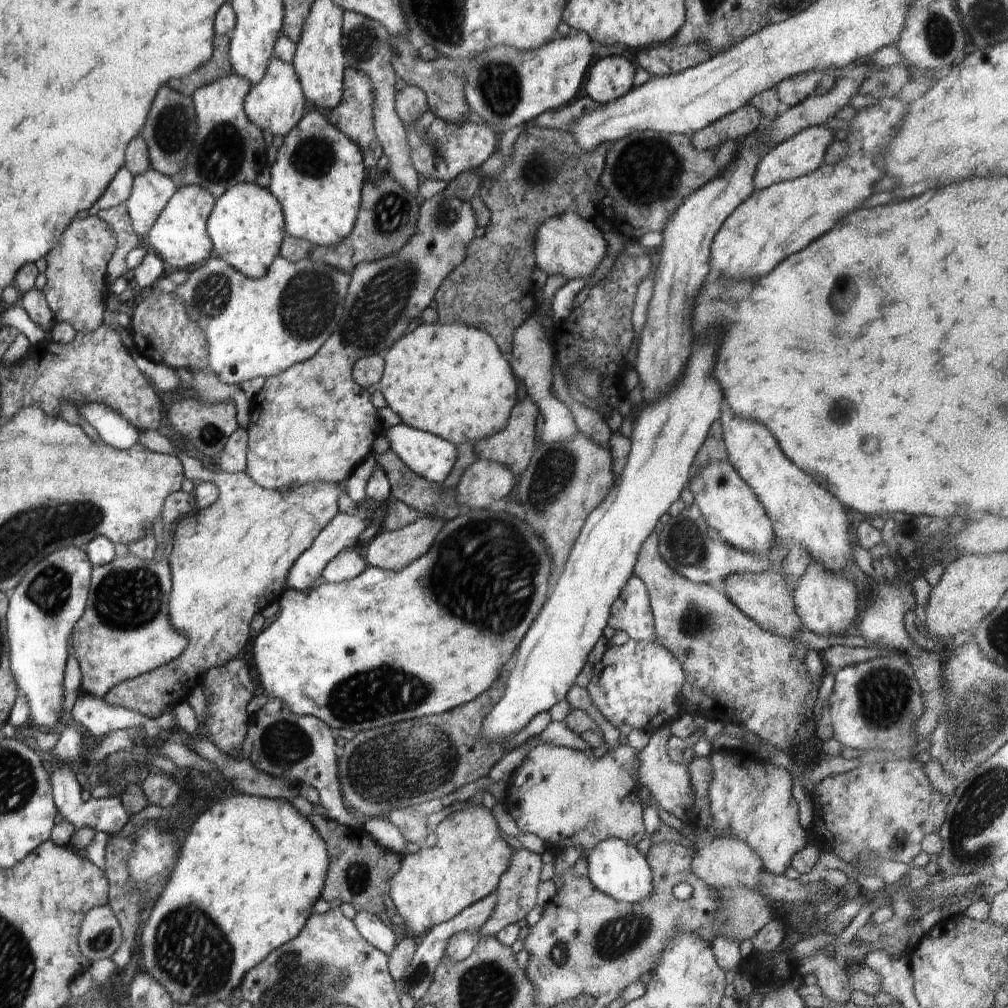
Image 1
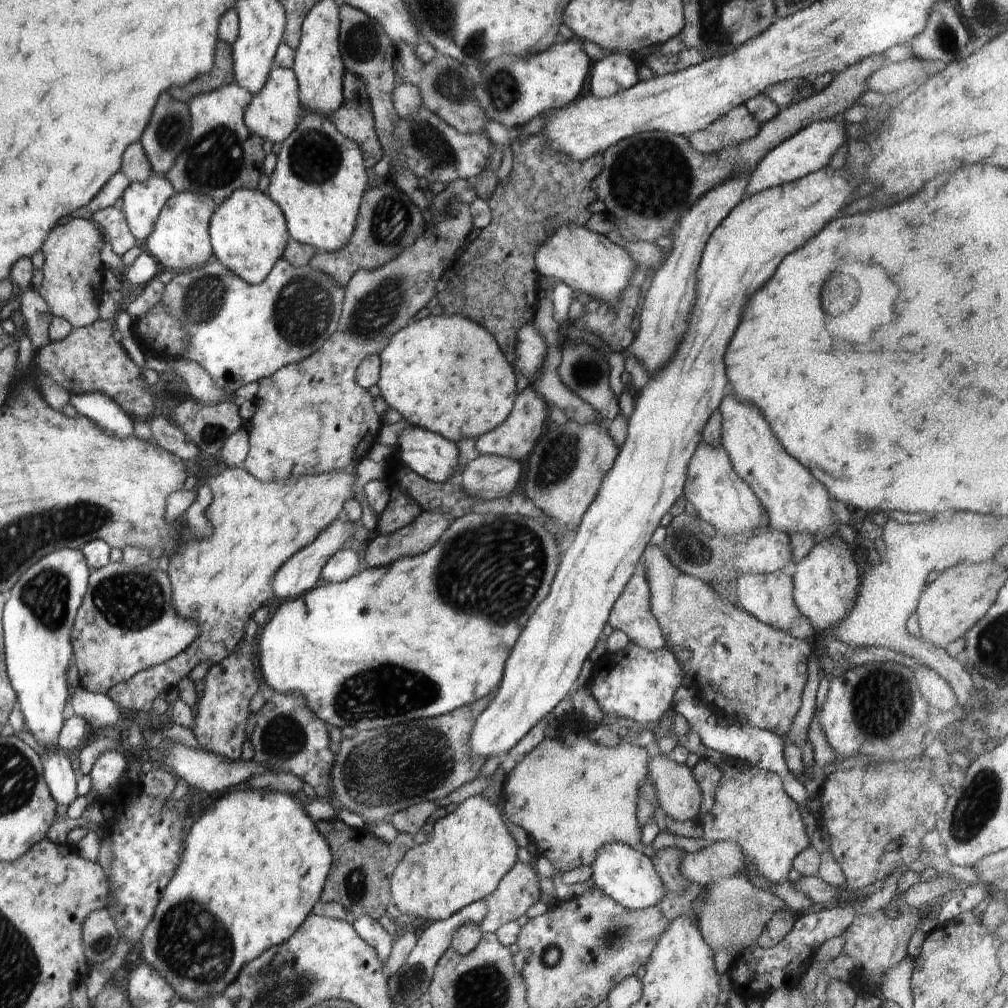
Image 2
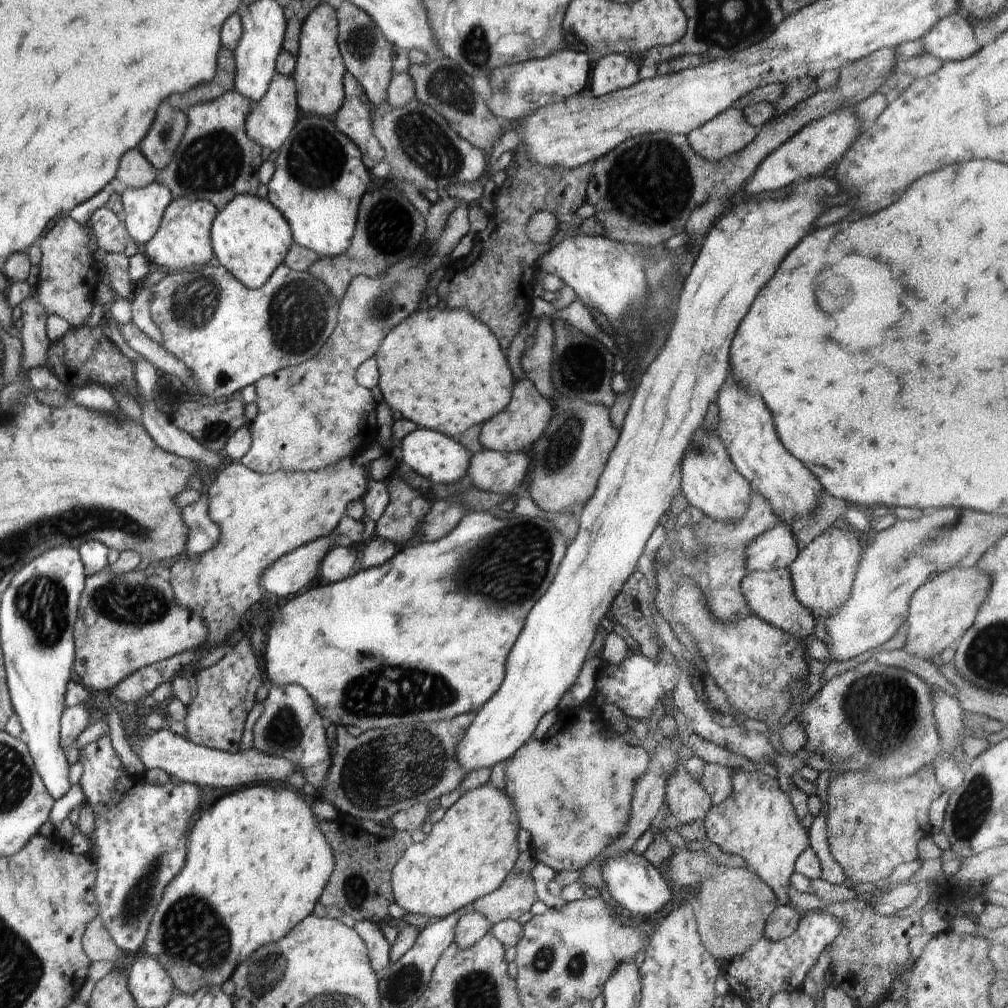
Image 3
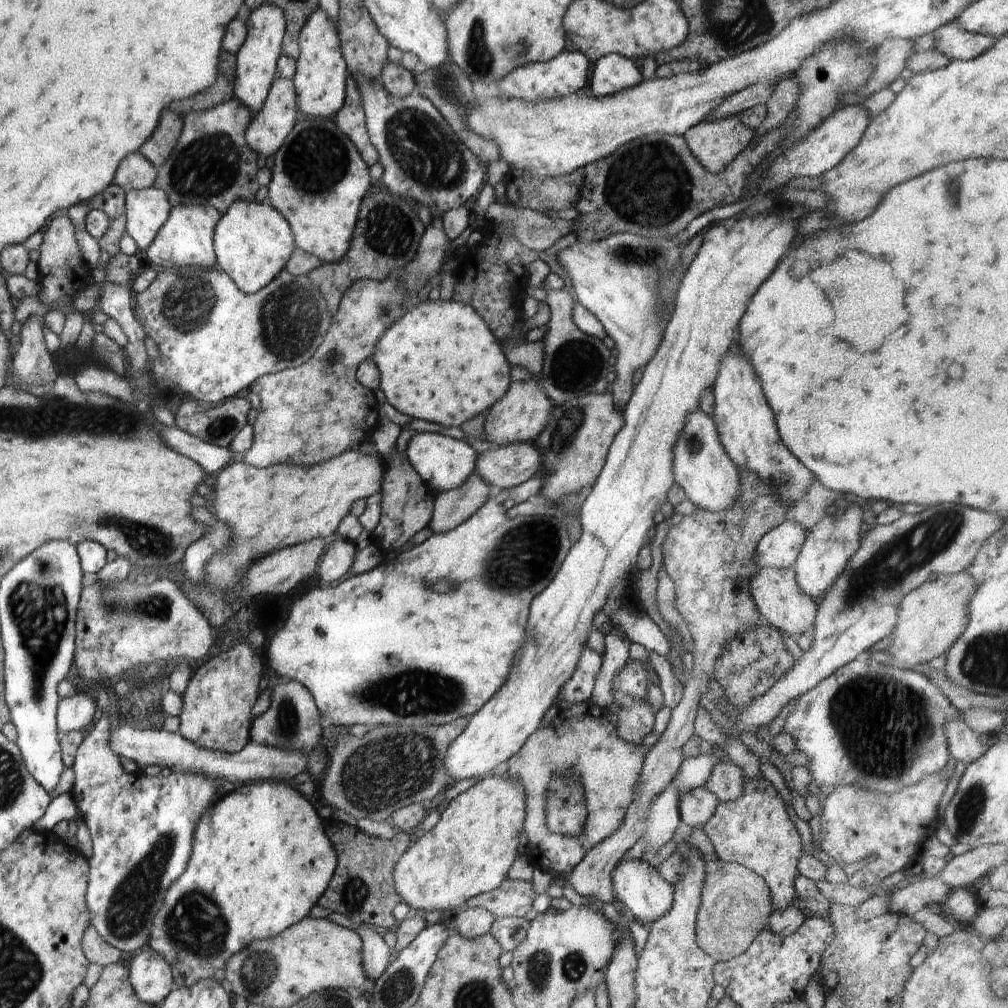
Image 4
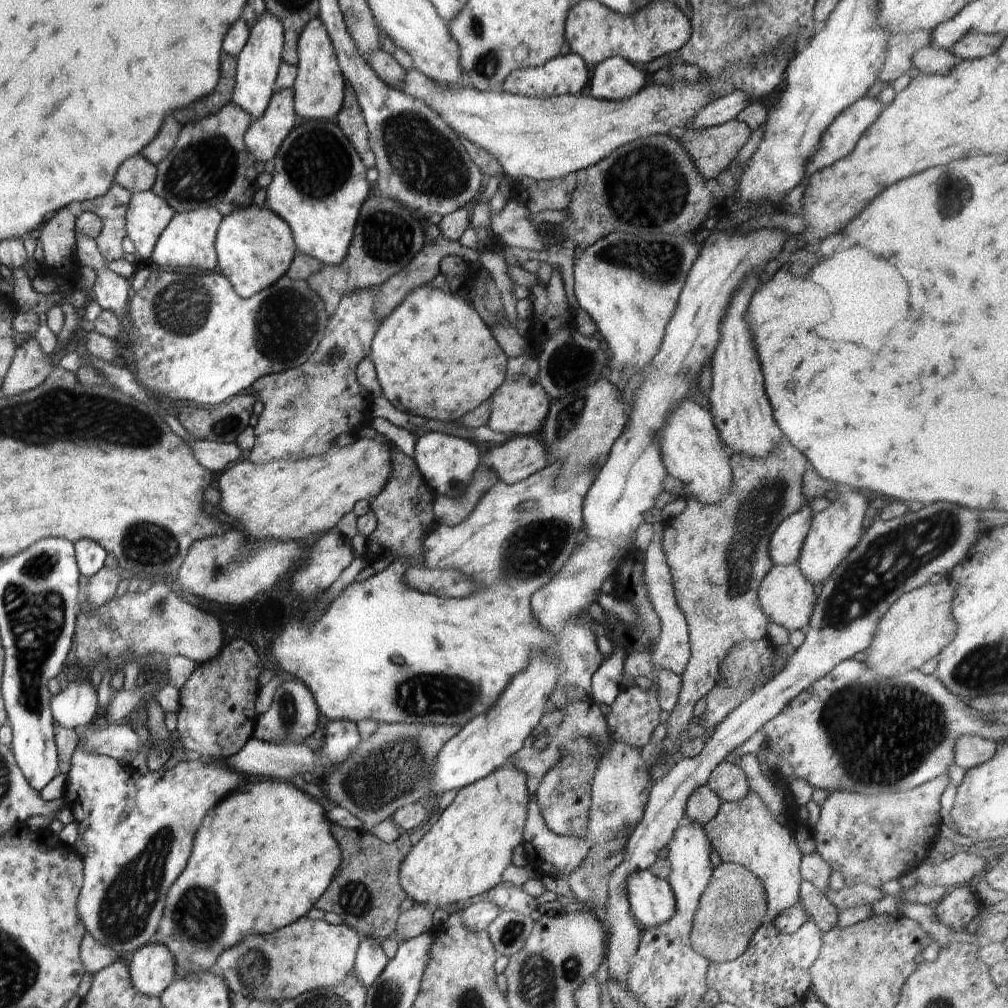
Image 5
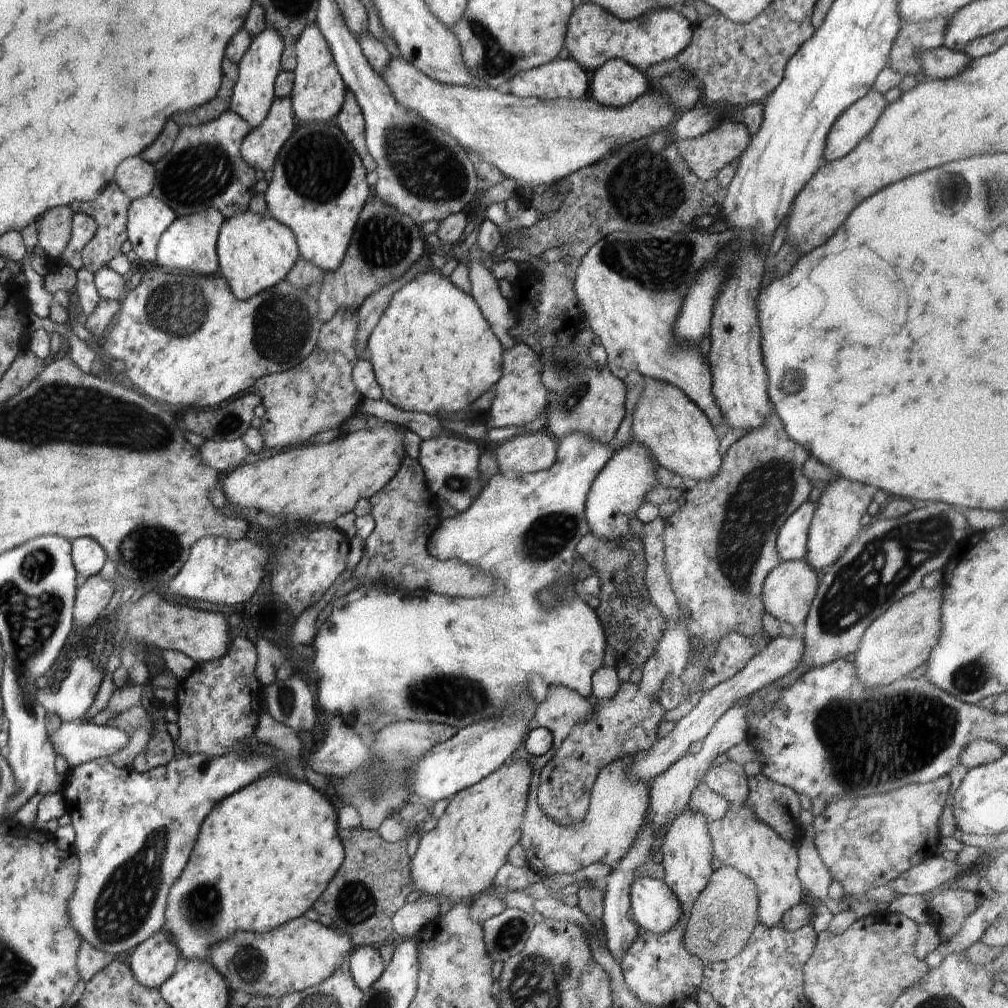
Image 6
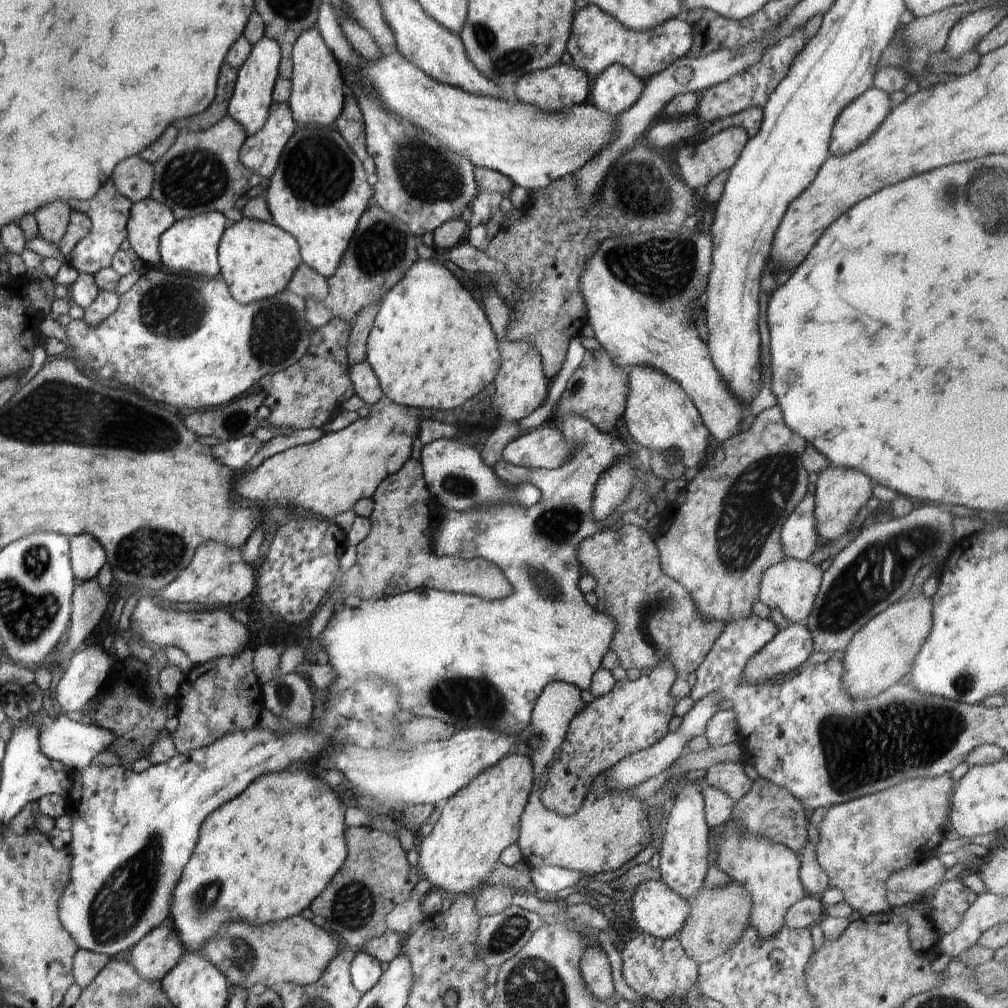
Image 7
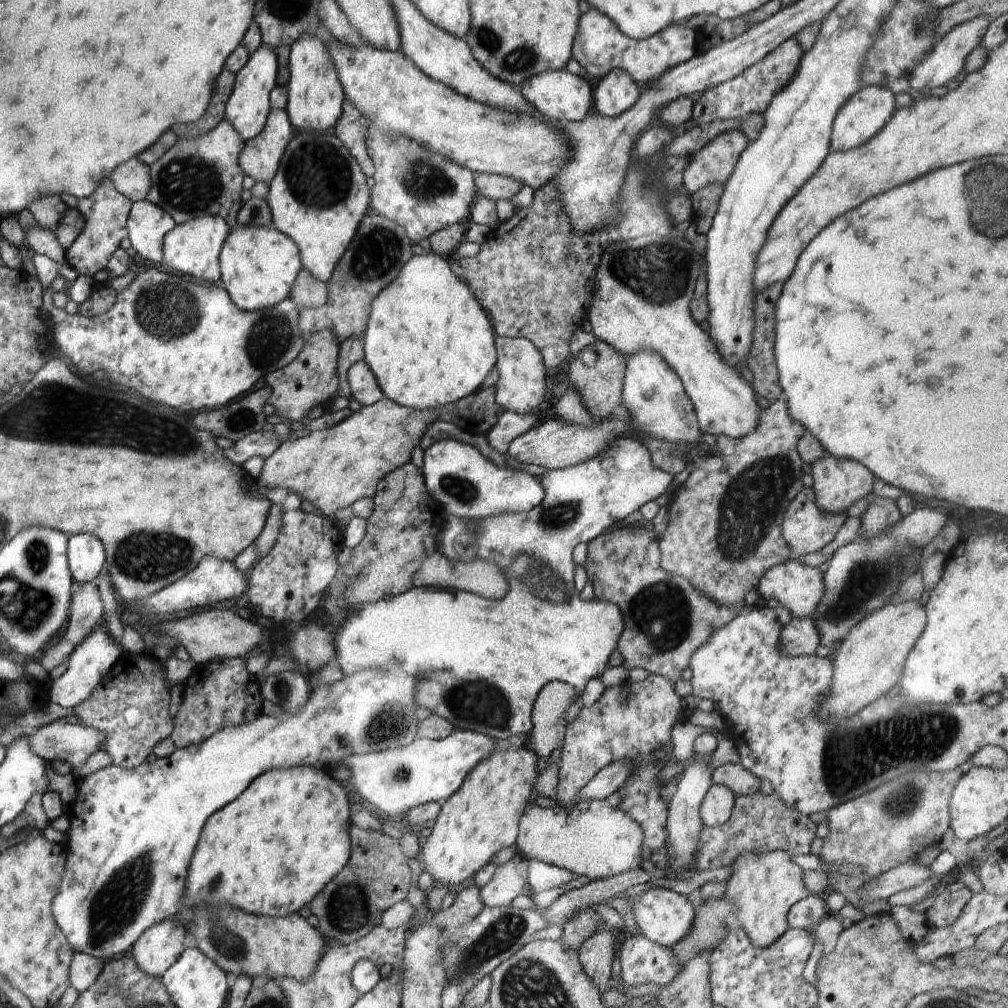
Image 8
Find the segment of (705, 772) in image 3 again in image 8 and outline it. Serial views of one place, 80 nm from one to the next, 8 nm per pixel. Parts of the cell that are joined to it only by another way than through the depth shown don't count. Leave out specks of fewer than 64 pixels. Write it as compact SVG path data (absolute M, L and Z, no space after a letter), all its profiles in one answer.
M722 764L711 771L712 783L728 786L735 796L752 795L761 791L761 782L740 764Z

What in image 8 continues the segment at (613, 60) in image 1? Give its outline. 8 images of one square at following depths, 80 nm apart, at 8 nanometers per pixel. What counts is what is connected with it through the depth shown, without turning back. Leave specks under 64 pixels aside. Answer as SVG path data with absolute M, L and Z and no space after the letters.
M614 69L593 84L594 111L615 117L627 111L639 98L642 89L626 71Z

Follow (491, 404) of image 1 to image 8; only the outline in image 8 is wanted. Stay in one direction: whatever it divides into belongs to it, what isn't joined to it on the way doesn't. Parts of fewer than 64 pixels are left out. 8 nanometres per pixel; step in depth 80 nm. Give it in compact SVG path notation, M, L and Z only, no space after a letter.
M434 252L412 255L410 260L407 260L403 264L396 280L392 281L384 290L379 291L376 298L372 301L366 330L363 334L364 360L374 373L374 376L376 376L376 380L386 398L392 398L394 402L398 402L402 406L410 406L410 408L436 408L436 406L444 406L444 404L456 402L456 400L460 400L460 398L464 398L464 396L468 396L468 394L472 394L472 392L480 389L483 380L492 372L492 369L497 364L496 334L490 316L472 294L467 281L456 276L450 269L449 263L447 256L437 255Z

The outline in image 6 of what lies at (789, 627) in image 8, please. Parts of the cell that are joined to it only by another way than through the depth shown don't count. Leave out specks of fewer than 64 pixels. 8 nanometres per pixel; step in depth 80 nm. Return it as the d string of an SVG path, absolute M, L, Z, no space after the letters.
M797 630L791 636L778 636L769 641L767 646L758 652L753 658L747 660L747 664L730 678L716 687L703 691L704 695L698 700L698 704L684 716L680 718L674 726L674 730L667 736L658 739L655 744L647 749L642 759L635 757L632 770L628 772L630 777L638 780L653 780L656 776L663 774L670 766L673 766L680 758L688 755L688 748L693 742L704 741L708 732L714 728L716 720L732 708L736 702L752 696L760 691L764 686L784 677L789 672L795 670L804 656L804 636L801 630Z

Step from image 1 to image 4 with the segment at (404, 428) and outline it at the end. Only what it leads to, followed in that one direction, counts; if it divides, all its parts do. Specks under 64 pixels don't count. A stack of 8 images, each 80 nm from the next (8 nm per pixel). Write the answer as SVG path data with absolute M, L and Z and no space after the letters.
M418 432L406 444L404 454L422 480L438 490L457 489L475 472L477 453L474 448L462 439L439 433Z

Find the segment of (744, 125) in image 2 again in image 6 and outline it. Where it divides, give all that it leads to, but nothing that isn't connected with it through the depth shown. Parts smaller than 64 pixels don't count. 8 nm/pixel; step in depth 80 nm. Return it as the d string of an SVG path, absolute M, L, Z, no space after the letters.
M729 117L724 118L718 128L710 130L703 136L690 140L677 140L675 144L677 145L678 156L680 156L680 160L684 160L685 167L688 168L696 178L708 182L713 181L716 174L724 168L724 166L734 162L736 158L740 158L743 151L748 147L750 138L751 136L746 126L741 123L736 123Z

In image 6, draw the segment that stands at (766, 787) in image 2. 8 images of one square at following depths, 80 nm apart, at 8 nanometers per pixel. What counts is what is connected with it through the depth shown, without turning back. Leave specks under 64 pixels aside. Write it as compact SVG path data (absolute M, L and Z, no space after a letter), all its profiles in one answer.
M748 804L731 806L718 822L708 823L708 833L713 847L713 858L719 860L720 865L736 868L736 871L748 876L756 886L757 919L760 924L764 924L764 928L780 925L784 914L805 900L807 895L797 876L797 848L780 838L768 824L760 822Z

